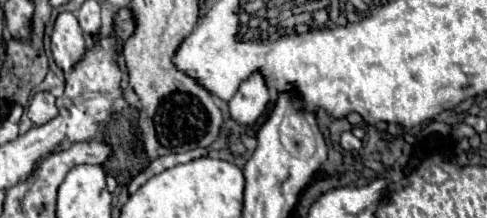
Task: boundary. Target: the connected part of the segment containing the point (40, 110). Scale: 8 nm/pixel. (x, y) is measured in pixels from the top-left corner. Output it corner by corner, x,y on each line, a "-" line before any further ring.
38,92
38,94
34,94
34,98
32,98
30,106
28,106
28,118
36,126
42,126
42,124
50,122
56,116
58,116
56,98
50,92

